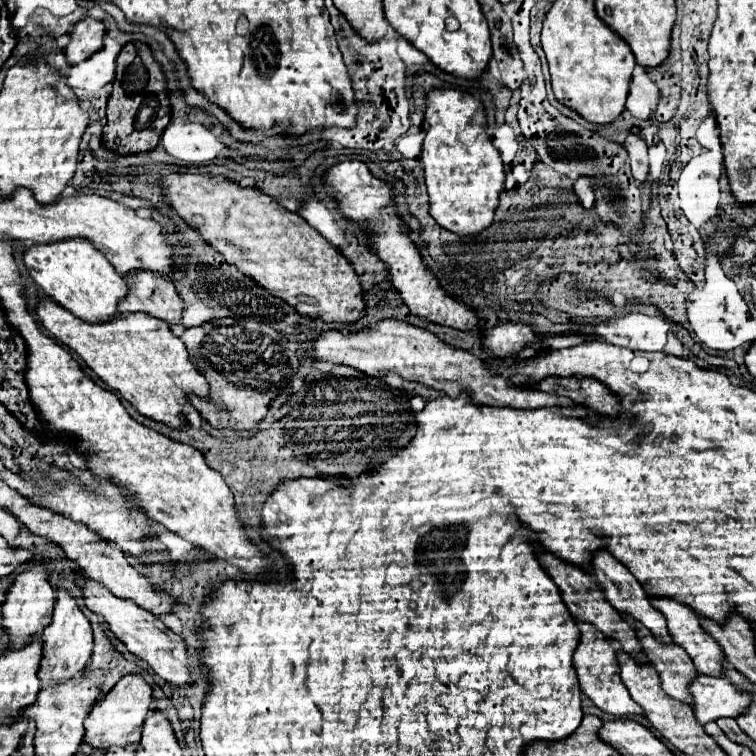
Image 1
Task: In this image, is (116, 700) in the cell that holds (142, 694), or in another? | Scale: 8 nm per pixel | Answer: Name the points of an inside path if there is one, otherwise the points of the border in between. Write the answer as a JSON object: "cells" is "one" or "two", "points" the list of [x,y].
{"cells":"one","points":[[129,694]]}

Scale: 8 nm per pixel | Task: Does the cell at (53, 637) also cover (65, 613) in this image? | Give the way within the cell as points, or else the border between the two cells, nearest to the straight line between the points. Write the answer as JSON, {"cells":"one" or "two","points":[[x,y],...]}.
{"cells":"one","points":[[58,626]]}

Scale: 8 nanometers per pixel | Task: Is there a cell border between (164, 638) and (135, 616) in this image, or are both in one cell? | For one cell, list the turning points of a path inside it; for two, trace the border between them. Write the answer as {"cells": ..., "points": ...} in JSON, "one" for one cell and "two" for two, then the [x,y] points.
{"cells":"one","points":[[132,631]]}

